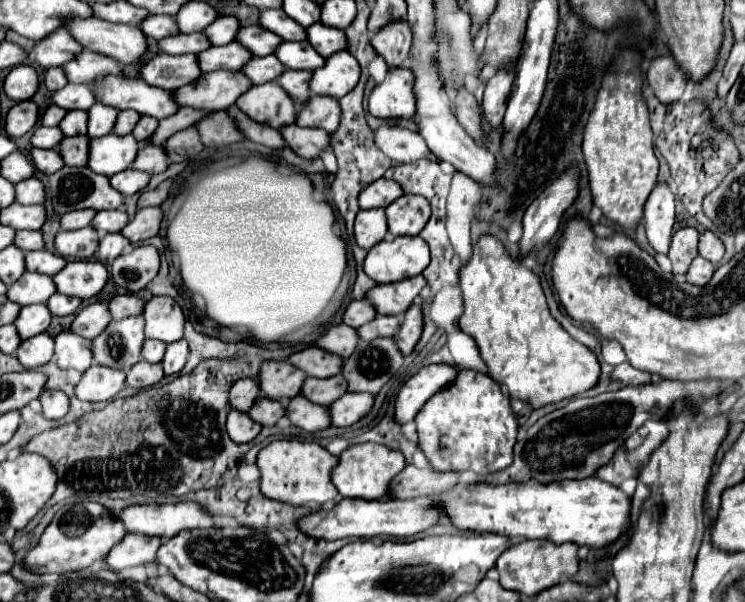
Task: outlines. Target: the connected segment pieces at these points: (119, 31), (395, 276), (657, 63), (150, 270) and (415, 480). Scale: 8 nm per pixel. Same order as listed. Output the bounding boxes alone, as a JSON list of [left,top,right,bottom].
[[68,19,148,65],[364,237,430,285],[648,57,686,103],[110,245,160,293],[392,465,460,499]]

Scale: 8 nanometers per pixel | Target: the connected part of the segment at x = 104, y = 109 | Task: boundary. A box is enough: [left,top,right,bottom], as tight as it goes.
[88,103,120,137]

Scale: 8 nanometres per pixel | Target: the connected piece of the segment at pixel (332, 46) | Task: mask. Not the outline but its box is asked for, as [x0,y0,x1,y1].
[306,23,348,59]

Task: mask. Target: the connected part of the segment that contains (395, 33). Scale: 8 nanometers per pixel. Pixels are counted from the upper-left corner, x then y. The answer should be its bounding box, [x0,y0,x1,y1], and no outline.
[370,21,412,67]

